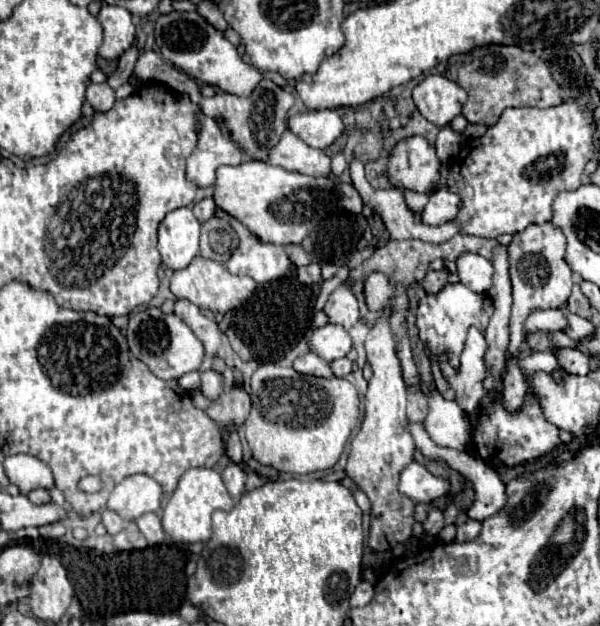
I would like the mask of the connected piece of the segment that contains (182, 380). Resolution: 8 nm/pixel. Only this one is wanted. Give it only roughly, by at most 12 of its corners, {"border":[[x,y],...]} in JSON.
{"border":[[199,371],[179,377],[187,391],[199,389]]}

